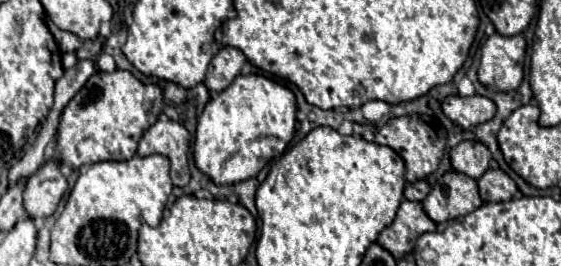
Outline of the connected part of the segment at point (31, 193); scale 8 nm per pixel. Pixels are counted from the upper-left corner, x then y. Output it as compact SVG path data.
M55 160L41 166L39 172L27 180L27 186L23 190L23 208L27 212L27 218L37 220L53 216L65 188L67 180L61 176Z

